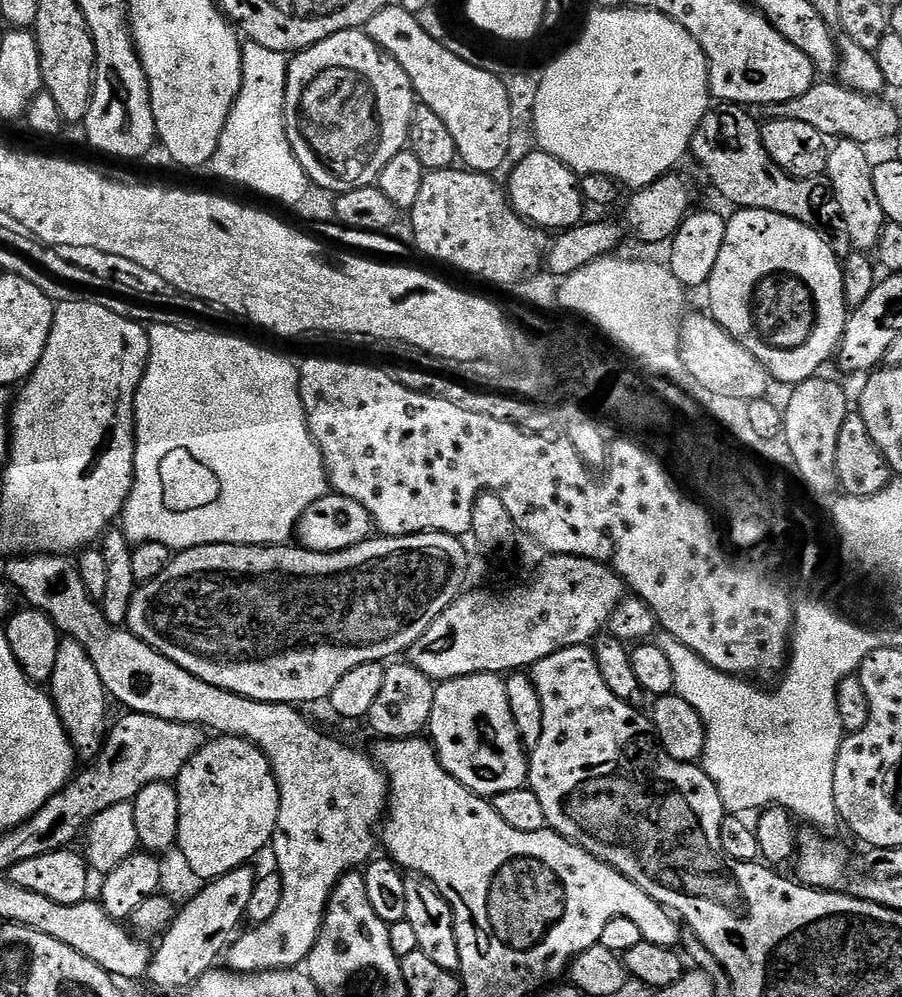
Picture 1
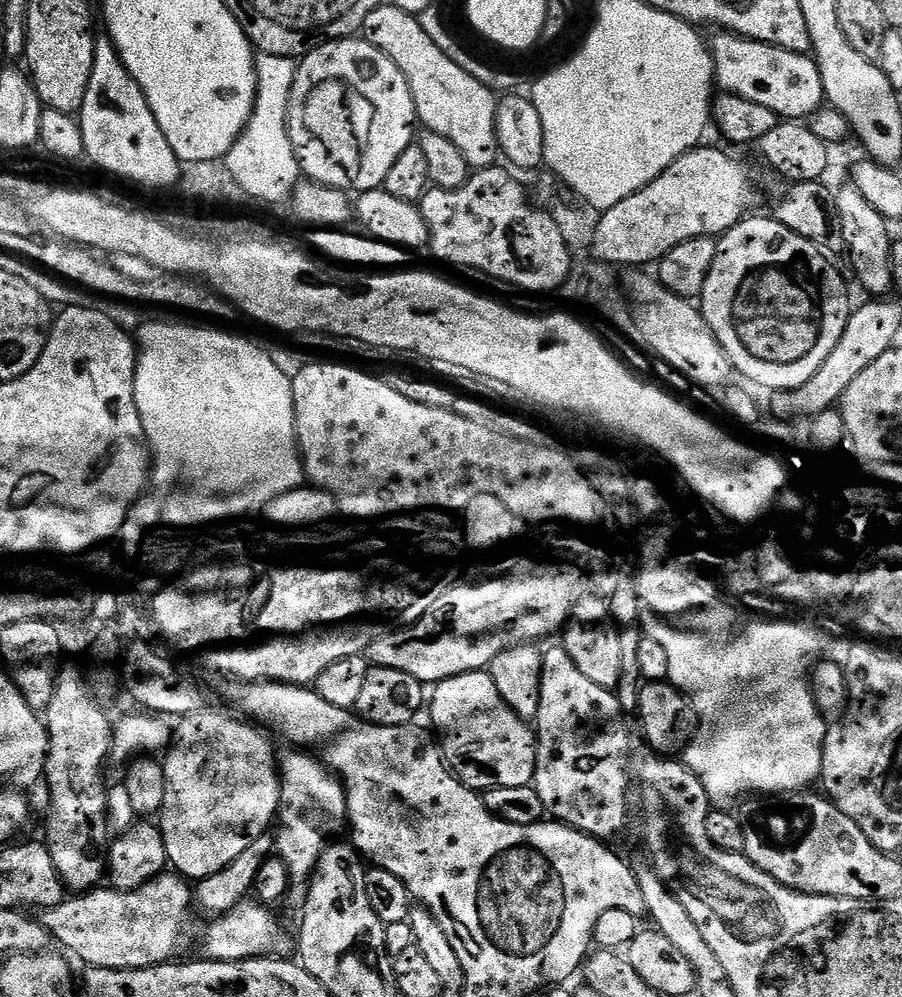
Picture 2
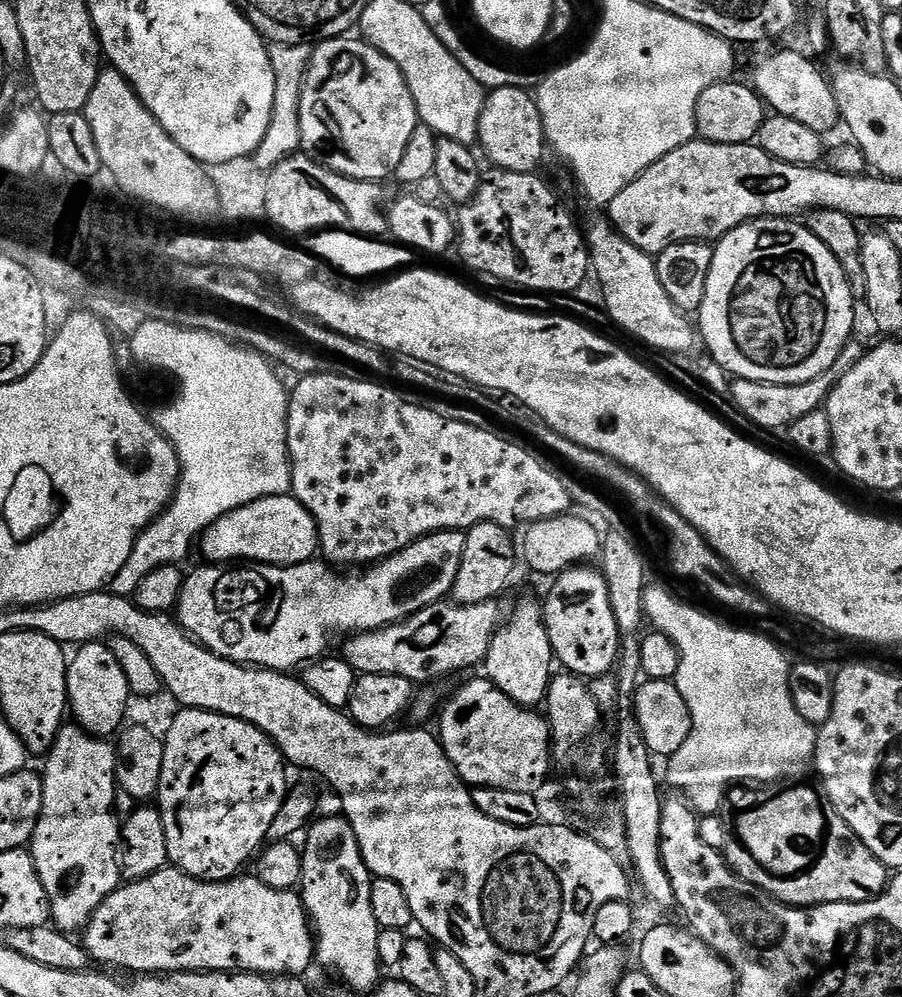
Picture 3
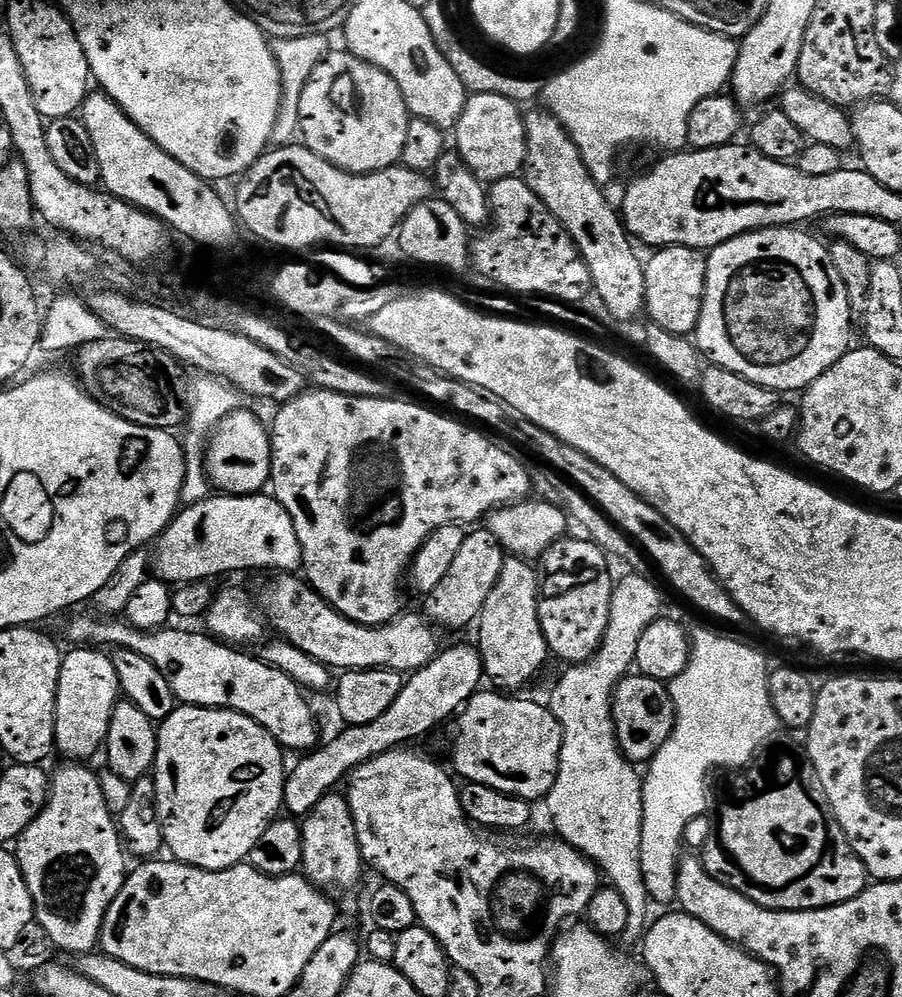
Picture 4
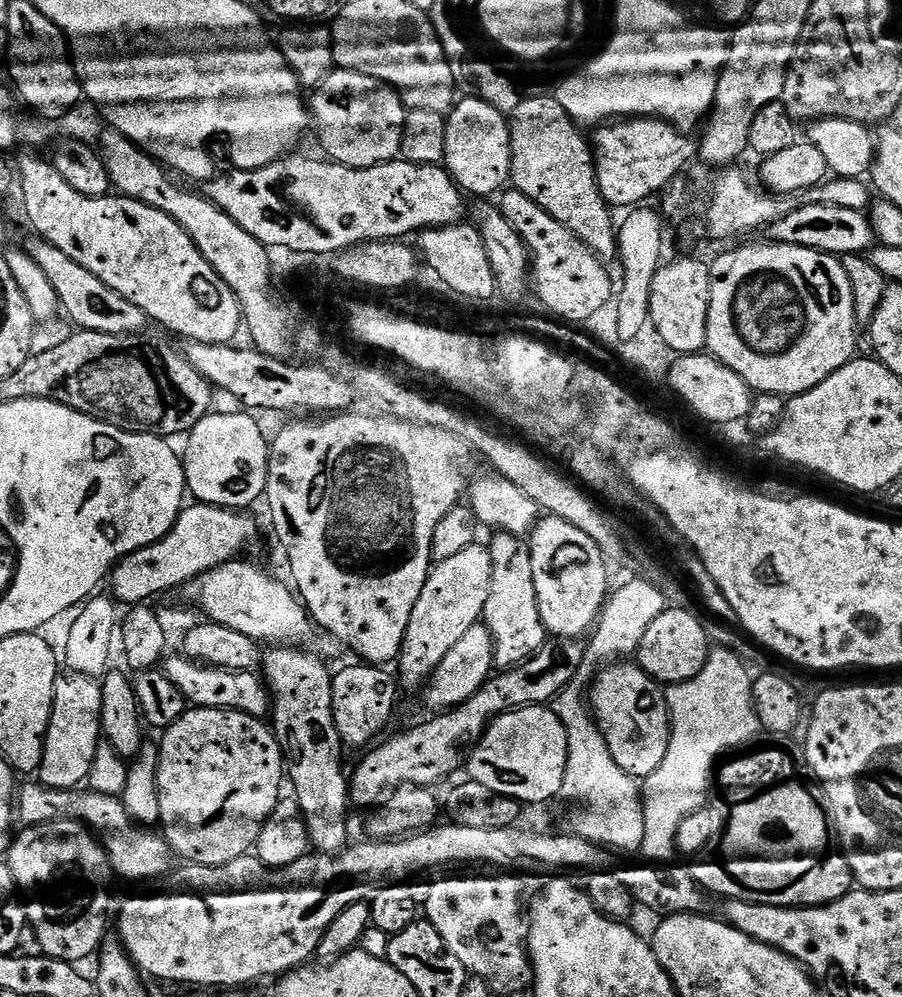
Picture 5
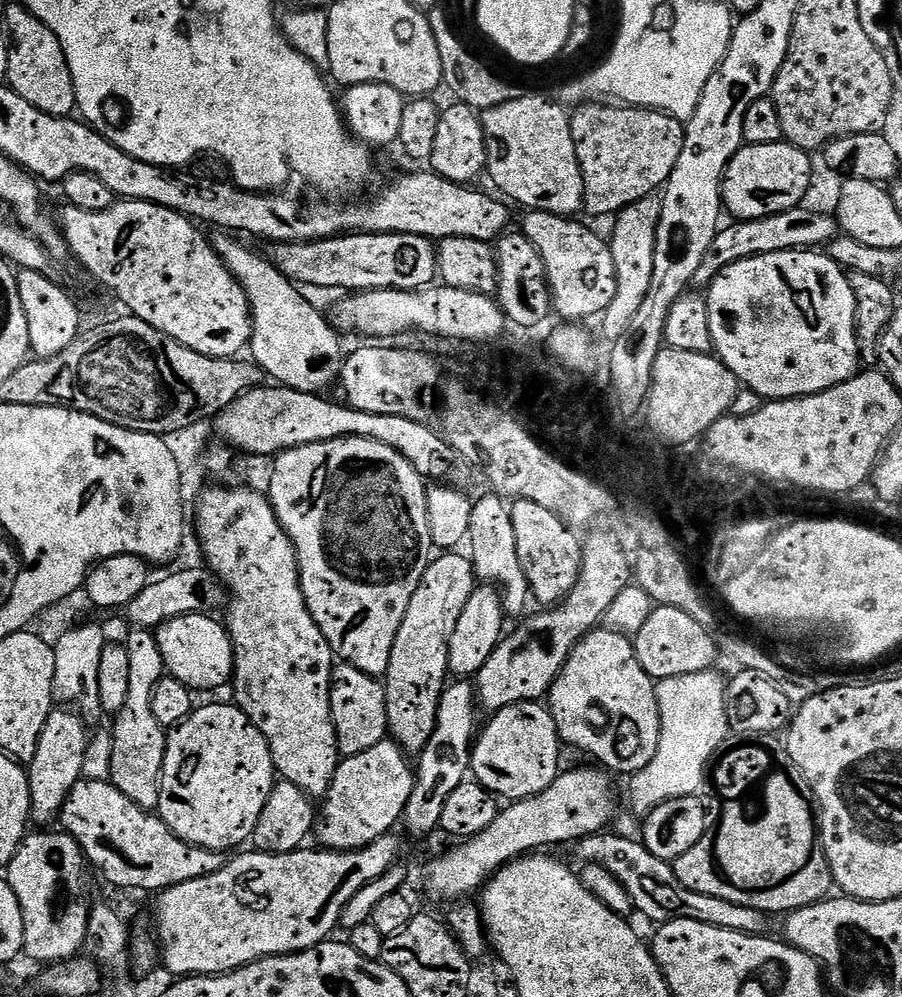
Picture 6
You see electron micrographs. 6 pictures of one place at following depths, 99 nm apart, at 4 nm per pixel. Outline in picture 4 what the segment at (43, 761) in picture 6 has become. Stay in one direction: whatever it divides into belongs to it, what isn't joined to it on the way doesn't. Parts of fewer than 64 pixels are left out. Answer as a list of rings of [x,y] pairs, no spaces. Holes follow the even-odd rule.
[[[76,646],[71,649],[73,652],[65,651],[60,661],[60,673],[58,674],[58,694],[56,695],[56,747],[57,753],[61,752],[68,762],[88,762],[88,759],[95,754],[96,751],[105,747],[108,739],[108,731],[110,730],[110,720],[114,718],[114,710],[118,701],[121,699],[120,683],[118,682],[118,670],[116,669],[116,661],[111,655],[107,656],[107,651],[101,650],[96,646]]]

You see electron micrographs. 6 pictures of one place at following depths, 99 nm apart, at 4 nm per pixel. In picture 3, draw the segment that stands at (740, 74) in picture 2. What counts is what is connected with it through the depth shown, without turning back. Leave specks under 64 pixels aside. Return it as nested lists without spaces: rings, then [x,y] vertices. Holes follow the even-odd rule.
[[[776,52],[762,57],[752,68],[750,84],[773,113],[794,118],[794,122],[802,122],[802,126],[810,126],[810,130],[828,134],[835,124],[841,123],[829,77],[823,76],[806,57],[796,52]]]

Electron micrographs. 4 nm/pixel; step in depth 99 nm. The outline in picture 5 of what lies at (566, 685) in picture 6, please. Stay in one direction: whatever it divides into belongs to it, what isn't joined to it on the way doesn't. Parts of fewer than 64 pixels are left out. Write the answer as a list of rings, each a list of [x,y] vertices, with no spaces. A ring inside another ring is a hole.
[[[612,662],[601,667],[590,684],[590,711],[592,717],[596,719],[596,725],[610,754],[614,754],[614,762],[618,762],[618,766],[622,766],[622,770],[626,770],[626,774],[643,778],[654,774],[654,770],[658,770],[658,766],[662,766],[662,758],[666,758],[666,746],[670,742],[672,733],[668,702],[661,685],[652,677],[647,676],[639,663]]]

